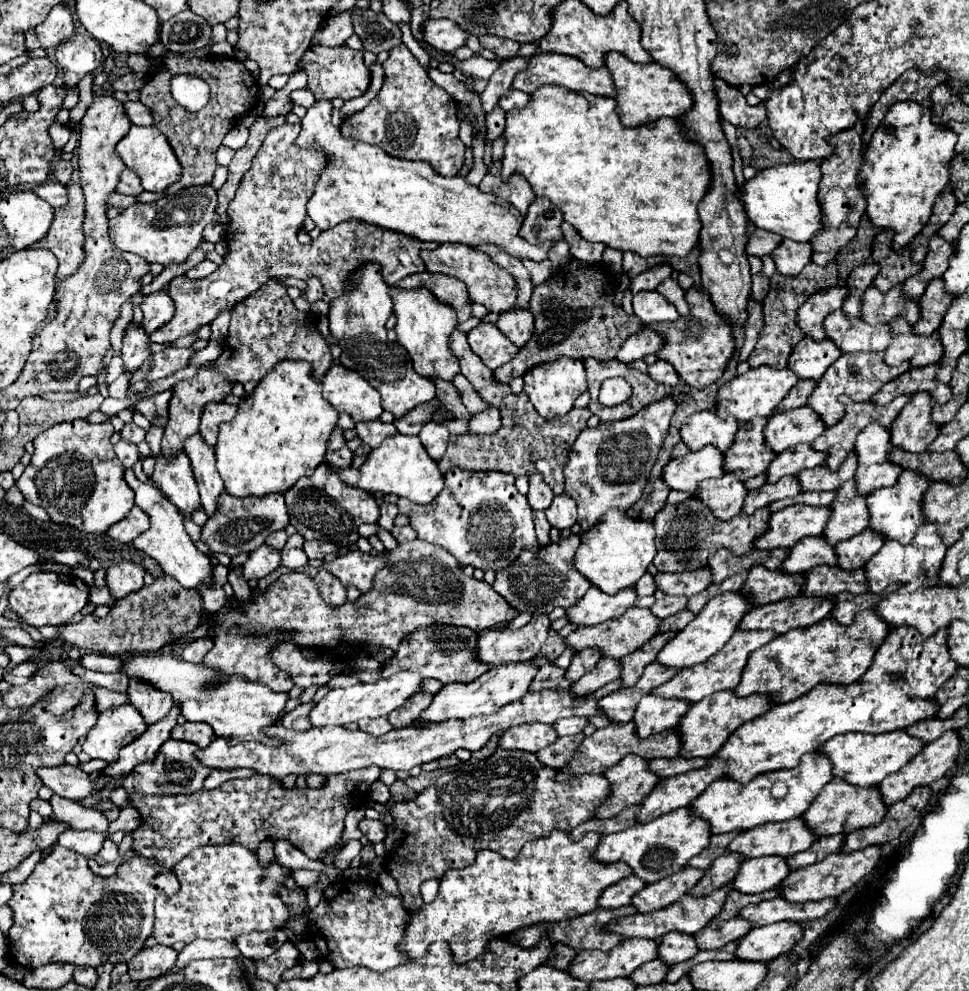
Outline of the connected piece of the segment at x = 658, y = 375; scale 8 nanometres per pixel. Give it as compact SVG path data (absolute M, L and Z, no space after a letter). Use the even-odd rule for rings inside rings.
M656 360L650 368L648 368L648 374L656 380L656 382L662 382L666 386L676 386L680 384L680 378L676 376L676 370L666 362L666 360Z

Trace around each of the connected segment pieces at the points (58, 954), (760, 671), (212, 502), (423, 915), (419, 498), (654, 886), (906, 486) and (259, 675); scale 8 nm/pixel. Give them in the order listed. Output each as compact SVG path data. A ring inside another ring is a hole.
M54 846L52 854L42 858L32 874L22 882L12 886L12 900L8 900L8 908L12 910L12 928L8 932L8 948L10 958L24 968L40 968L50 962L70 962L76 966L100 966L108 960L112 962L128 962L136 952L144 948L144 940L152 934L154 924L154 900L158 894L172 896L180 888L176 874L156 860L144 860L144 856L134 856L132 860L120 864L116 872L108 878L94 874L86 858L62 848Z
M872 608L862 610L850 626L836 624L832 618L824 618L808 628L790 630L768 642L768 646L750 654L736 694L774 694L774 702L780 704L800 698L820 682L852 684L870 668L872 656L888 632L888 624L884 624L884 620L880 620Z
M192 434L188 442L184 442L184 450L192 462L194 476L200 488L200 498L202 498L202 508L206 510L208 516L216 510L216 498L220 496L224 484L220 480L220 474L216 472L216 454L208 444L204 444L204 438L200 434Z
M552 830L548 836L528 842L516 860L508 860L494 850L480 850L472 866L466 866L460 870L448 870L440 880L436 900L432 904L424 904L420 912L412 914L412 920L406 928L406 936L400 944L400 950L406 952L410 958L422 958L426 956L426 950L432 942L448 942L454 954L454 962L466 964L478 958L480 954L484 954L486 944L496 936L508 936L518 928L532 926L538 922L572 920L576 916L596 910L600 894L608 886L628 878L628 874L632 876L632 868L628 868L624 862L604 864L592 858L600 838L602 834L588 832L580 842L574 842L568 832Z
M398 434L394 438L384 440L378 448L374 448L368 454L368 460L360 468L330 468L330 464L328 464L328 470L340 474L340 478L346 484L354 486L354 488L360 488L360 490L366 490L366 492L382 492L382 494L404 496L404 498L412 500L414 504L430 504L442 492L442 488L444 488L444 474L440 472L438 462L428 456L428 452L424 450L424 446L418 440L418 436L402 436L402 434Z
M686 866L680 872L666 876L664 880L648 884L642 892L638 892L632 898L632 906L636 906L638 912L654 912L666 908L684 894L688 894L688 890L694 888L694 884L698 884L700 876L704 876L704 870Z
M902 472L900 480L892 488L878 488L868 494L868 510L870 510L870 528L880 532L886 540L898 540L900 544L910 544L916 536L916 530L924 524L922 500L924 492L930 488L932 480L926 476L916 476L916 472Z
M414 540L414 542L402 542L396 550L388 552L388 568L382 568L376 574L374 588L366 594L362 594L356 602L346 602L340 608L326 606L324 600L318 594L316 584L310 580L308 574L304 572L290 572L282 574L264 594L260 590L254 590L254 604L244 604L244 614L232 610L232 608L222 608L216 618L218 618L218 628L214 630L214 648L204 656L202 664L206 668L212 668L218 676L246 676L250 682L260 682L276 692L288 692L294 682L292 678L278 670L268 654L270 646L274 642L280 642L282 638L278 636L278 630L296 630L296 644L298 646L310 646L310 648L334 648L340 644L340 640L346 640L350 644L360 644L364 652L370 652L372 646L388 646L392 650L398 648L402 642L404 634L410 634L422 626L428 624L454 624L454 626L468 626L476 632L488 630L496 624L502 622L512 622L516 618L516 608L512 608L488 582L478 582L476 578L468 578L462 574L460 566L456 564L456 558L452 558L444 548L432 546L424 540Z

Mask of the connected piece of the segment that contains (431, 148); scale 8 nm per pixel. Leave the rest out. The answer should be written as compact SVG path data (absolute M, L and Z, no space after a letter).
M404 44L390 50L382 68L386 72L382 90L364 110L342 122L342 136L374 144L396 158L424 160L440 176L456 176L464 162L464 144L458 138L456 100L428 78L426 70Z

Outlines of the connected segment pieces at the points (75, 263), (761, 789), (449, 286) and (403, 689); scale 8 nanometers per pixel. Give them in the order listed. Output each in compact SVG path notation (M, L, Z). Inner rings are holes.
M80 184L68 186L68 198L68 204L54 212L54 222L48 234L32 246L32 250L54 252L60 264L56 272L56 282L72 276L72 272L80 268L80 260L84 260L84 194Z
M810 752L808 756L802 756L800 764L790 770L780 770L780 772L768 772L760 774L748 784L736 784L736 780L716 780L712 782L694 802L692 810L696 816L704 818L712 826L712 834L722 834L722 832L732 832L732 830L750 830L754 826L766 824L766 822L782 822L790 818L798 818L804 814L804 808L812 804L812 796L832 780L832 762L822 754L822 752ZM774 782L784 782L788 786L788 794L778 800L772 796L772 786Z
M420 272L416 276L408 276L398 282L400 288L428 288L440 302L446 302L456 308L458 312L458 322L464 322L472 316L472 302L468 296L468 290L464 288L464 282L444 276L444 274L434 274L434 272Z
M398 672L396 676L382 678L372 684L354 684L350 688L338 688L330 690L310 712L310 722L318 728L322 726L344 726L348 722L358 722L360 718L378 718L388 716L388 712L400 708L406 700L410 700L416 692L422 688L422 676L416 676L416 672Z

